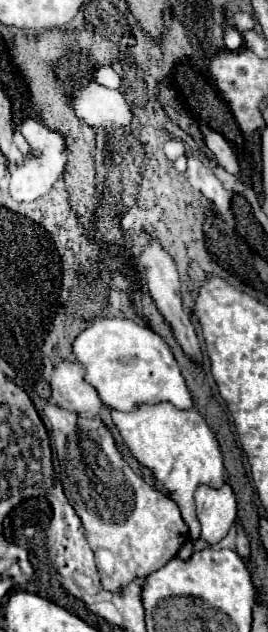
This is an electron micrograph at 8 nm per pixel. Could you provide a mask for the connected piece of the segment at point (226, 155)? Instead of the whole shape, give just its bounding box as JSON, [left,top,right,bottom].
[199,124,241,178]

